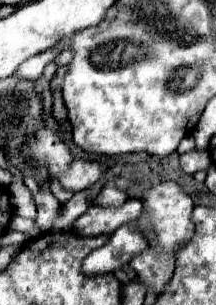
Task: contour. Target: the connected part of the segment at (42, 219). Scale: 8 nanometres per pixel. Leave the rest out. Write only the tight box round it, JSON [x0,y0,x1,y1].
[31,189,59,231]

